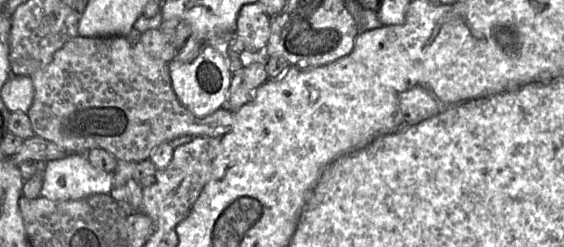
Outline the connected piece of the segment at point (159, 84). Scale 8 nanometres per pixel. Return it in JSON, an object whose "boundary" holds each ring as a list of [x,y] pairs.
{"boundary":[[[126,36],[74,37],[55,52],[48,66],[32,74],[30,77],[34,85],[34,99],[27,115],[30,119],[33,132],[35,135],[60,146],[67,152],[83,153],[93,148],[101,148],[109,151],[117,160],[139,162],[148,159],[153,149],[163,142],[170,142],[184,135],[222,137],[232,130],[235,123],[234,112],[225,108],[219,108],[205,117],[196,117],[193,115],[179,102],[172,88],[167,63],[148,54],[140,41],[132,42]]]}

